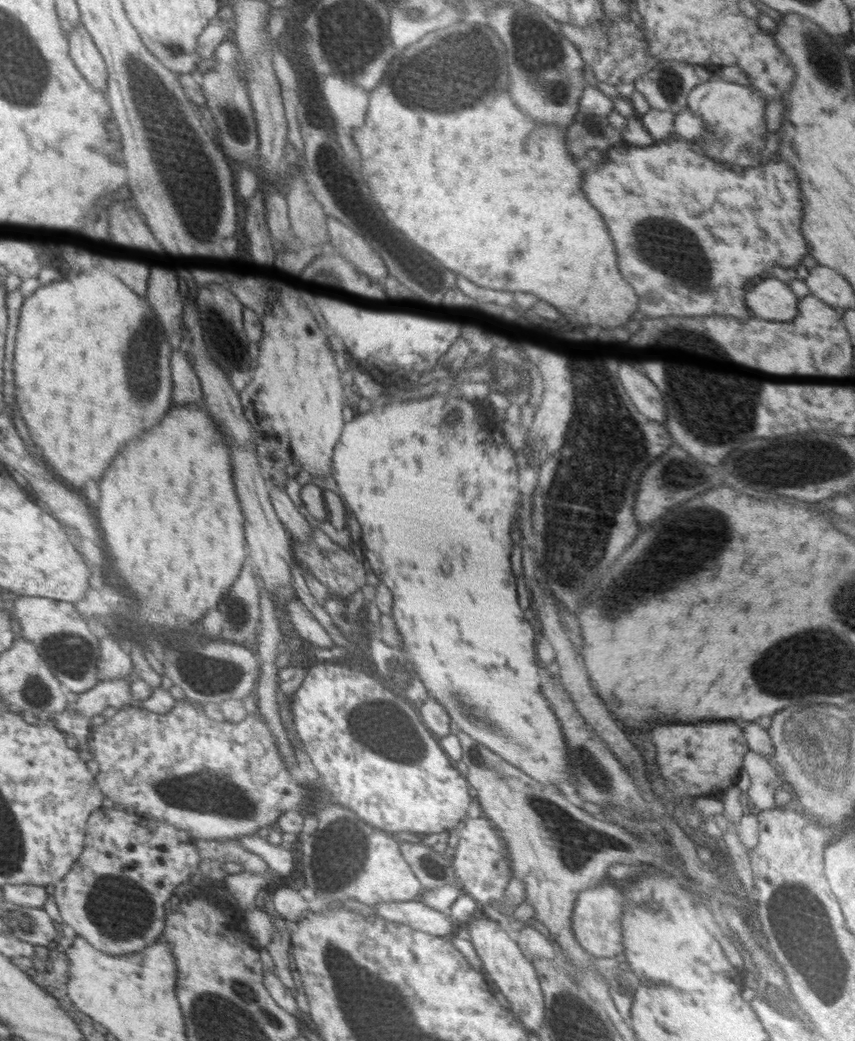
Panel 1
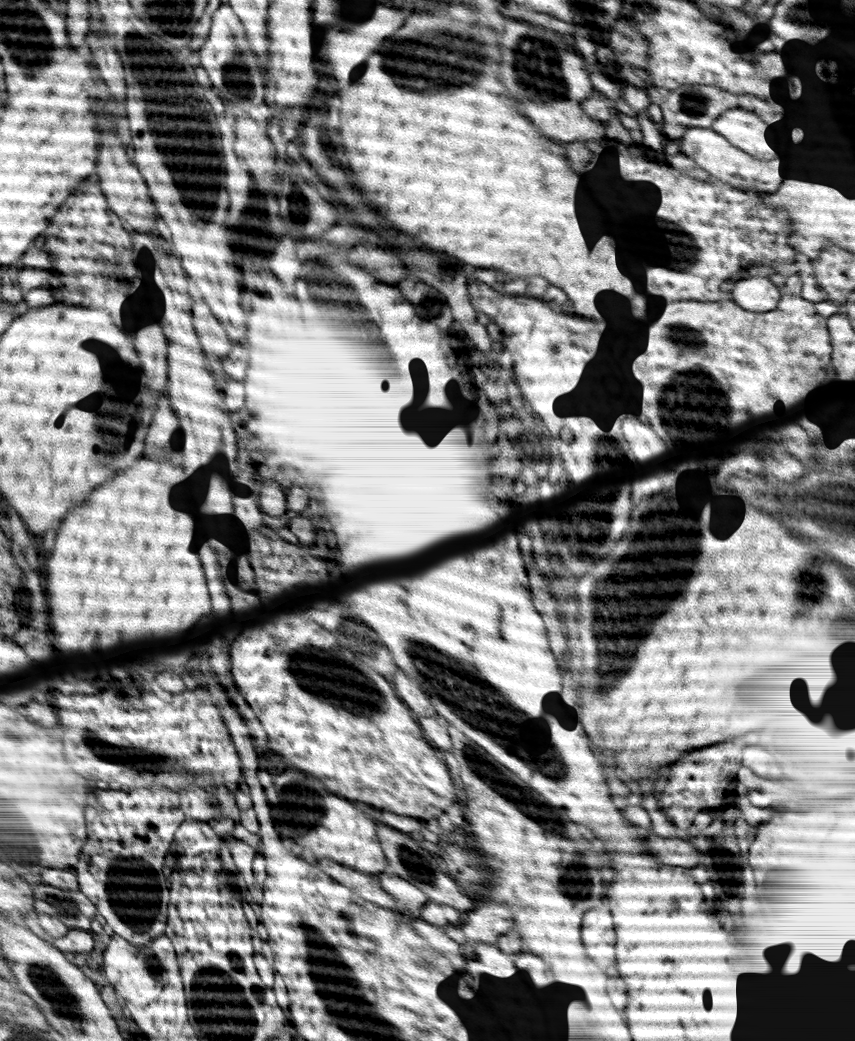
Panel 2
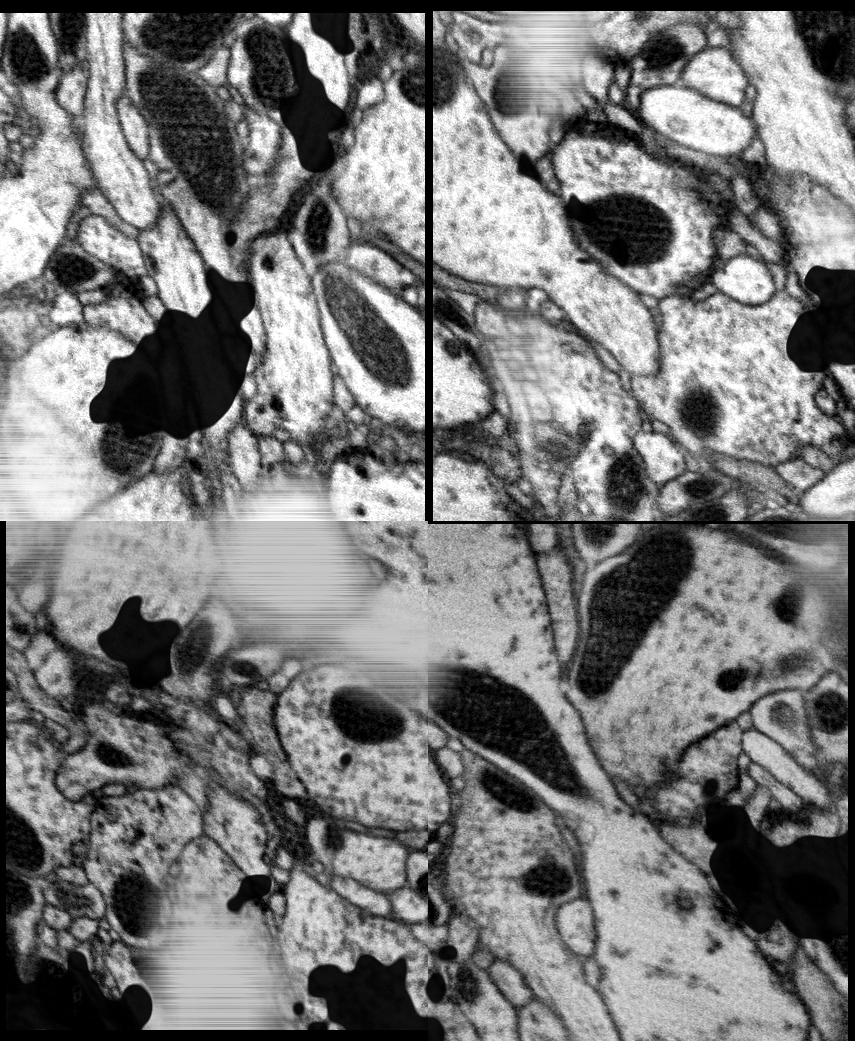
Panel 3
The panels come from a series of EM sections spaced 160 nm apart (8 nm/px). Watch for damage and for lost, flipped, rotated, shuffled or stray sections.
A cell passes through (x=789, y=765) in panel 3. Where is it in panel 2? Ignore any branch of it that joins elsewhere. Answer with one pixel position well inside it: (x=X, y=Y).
(x=754, y=757)

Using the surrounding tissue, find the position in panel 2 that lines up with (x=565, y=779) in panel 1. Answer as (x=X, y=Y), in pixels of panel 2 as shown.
(x=576, y=789)

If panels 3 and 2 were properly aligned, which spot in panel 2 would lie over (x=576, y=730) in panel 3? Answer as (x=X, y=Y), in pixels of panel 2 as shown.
(x=584, y=748)

